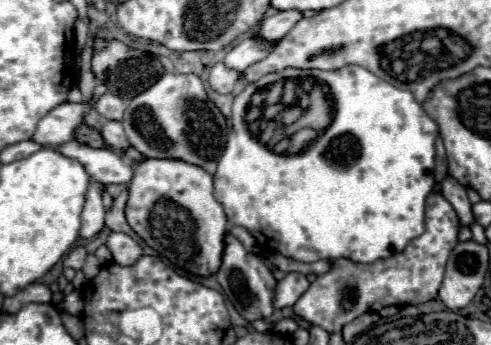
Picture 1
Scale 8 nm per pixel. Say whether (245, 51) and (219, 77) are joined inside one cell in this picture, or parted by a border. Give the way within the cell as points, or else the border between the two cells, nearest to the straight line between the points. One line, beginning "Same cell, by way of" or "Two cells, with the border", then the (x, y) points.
Two cells, with the border (223, 61), (223, 63), (228, 68), (233, 68), (234, 70), (237, 70), (239, 73), (241, 73)

